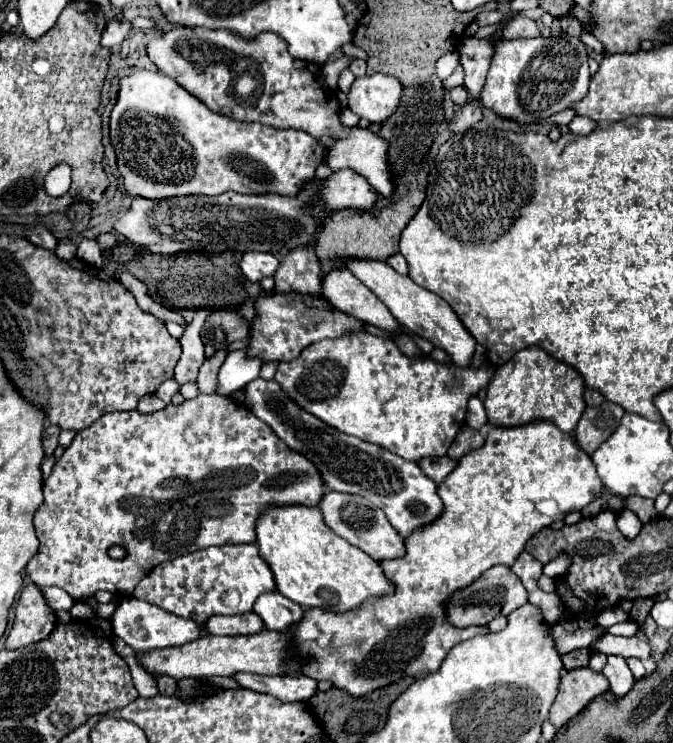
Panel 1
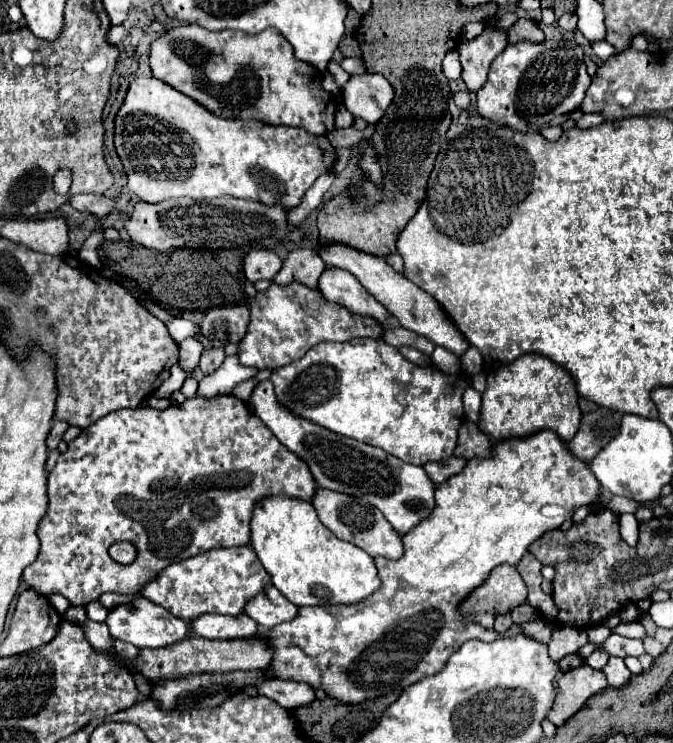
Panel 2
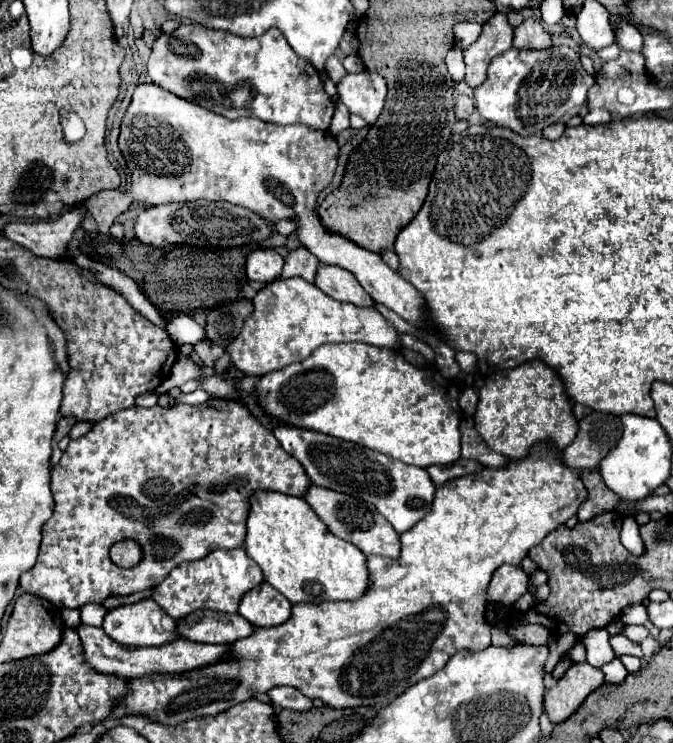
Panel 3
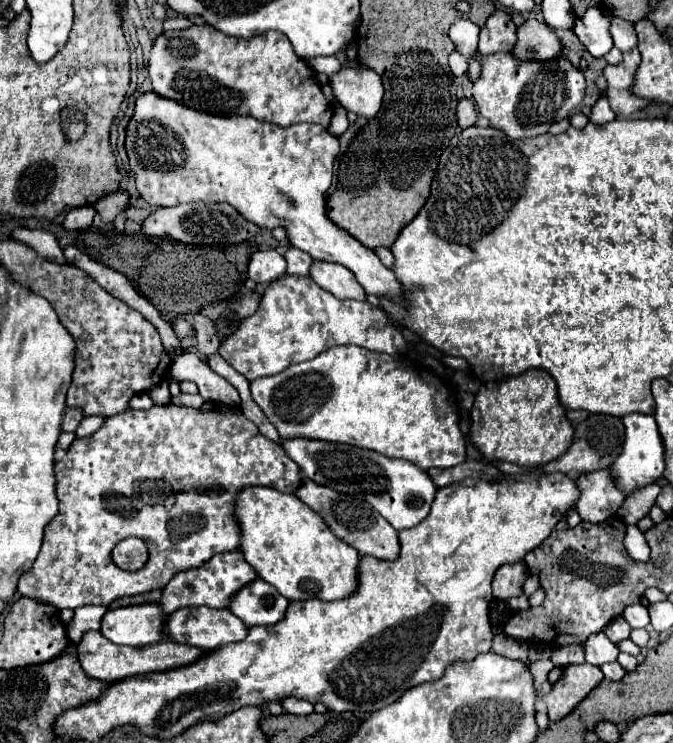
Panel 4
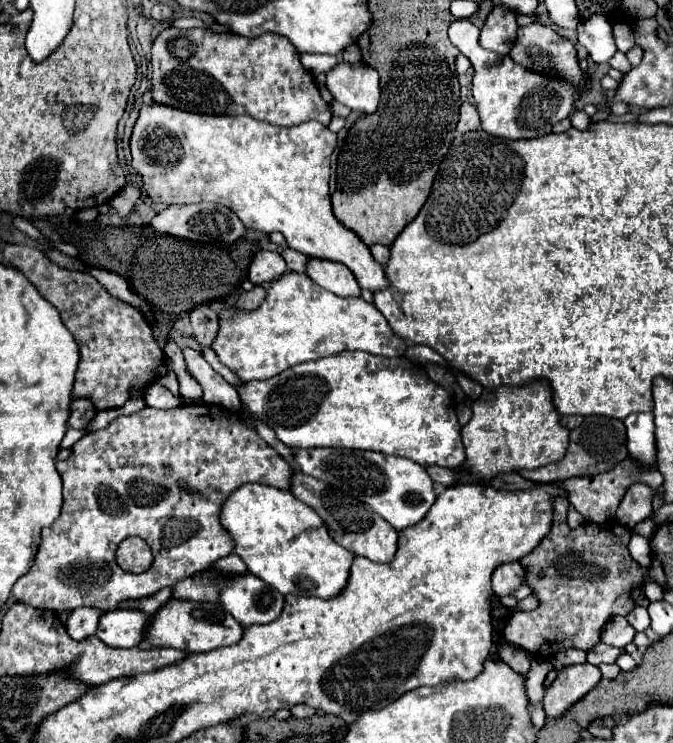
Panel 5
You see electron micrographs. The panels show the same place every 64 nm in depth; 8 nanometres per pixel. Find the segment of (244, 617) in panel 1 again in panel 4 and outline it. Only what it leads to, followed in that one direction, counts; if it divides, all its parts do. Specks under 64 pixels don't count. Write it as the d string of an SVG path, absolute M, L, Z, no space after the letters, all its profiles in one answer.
M196 606L196 608L184 608L166 618L166 638L180 642L180 644L216 650L230 642L244 640L246 636L248 636L248 626L238 616L232 616L232 612L228 612L226 608L216 610L216 608L208 608L208 606Z

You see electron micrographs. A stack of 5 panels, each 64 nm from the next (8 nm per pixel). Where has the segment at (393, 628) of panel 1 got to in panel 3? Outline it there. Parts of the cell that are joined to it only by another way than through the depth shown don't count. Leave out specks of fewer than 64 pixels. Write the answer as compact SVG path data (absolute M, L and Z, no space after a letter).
M546 440L544 444L536 444L536 448L532 452L528 452L526 458L520 460L508 460L508 464L504 468L490 468L484 466L480 472L456 478L456 480L448 480L448 484L442 484L436 490L436 498L432 504L432 512L428 512L428 516L424 516L424 520L420 520L420 524L416 524L416 528L410 528L408 532L402 534L402 556L398 560L390 560L390 558L382 558L382 556L366 556L368 562L368 570L370 570L370 580L372 580L372 588L366 592L366 596L362 596L360 600L354 602L322 602L322 604L296 604L292 608L292 616L290 620L286 620L280 626L272 626L272 628L256 628L248 638L238 640L232 644L232 654L228 660L220 662L220 664L212 664L208 668L202 670L192 670L192 672L184 672L184 674L154 674L154 676L144 676L144 678L134 678L130 680L130 692L128 696L122 698L122 706L126 708L126 714L146 714L162 724L174 726L180 724L188 718L196 718L196 716L214 716L218 712L228 710L230 706L244 702L248 698L254 696L254 692L268 692L272 686L294 686L300 692L304 692L308 698L322 698L324 704L330 704L334 708L356 708L356 706L374 706L374 708L382 708L386 704L390 704L396 696L400 696L404 690L408 690L412 684L436 674L438 670L442 670L446 666L446 662L460 650L470 648L470 650L482 650L488 644L492 644L490 640L490 626L486 622L484 610L486 610L486 588L490 582L492 572L502 566L502 564L520 564L524 560L524 556L528 554L528 550L534 544L540 544L544 540L546 534L550 534L552 530L556 530L558 526L562 526L568 518L572 518L580 504L588 498L588 490L582 482L582 476L578 472L574 472L572 468L568 468L562 460L560 460L560 452L556 452L556 446Z

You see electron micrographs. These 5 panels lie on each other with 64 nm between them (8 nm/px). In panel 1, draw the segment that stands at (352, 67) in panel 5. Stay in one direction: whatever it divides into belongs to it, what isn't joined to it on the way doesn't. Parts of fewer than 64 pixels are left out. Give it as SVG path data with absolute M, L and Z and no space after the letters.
M372 74L356 78L348 92L348 108L370 122L384 122L400 106L402 84L394 76Z

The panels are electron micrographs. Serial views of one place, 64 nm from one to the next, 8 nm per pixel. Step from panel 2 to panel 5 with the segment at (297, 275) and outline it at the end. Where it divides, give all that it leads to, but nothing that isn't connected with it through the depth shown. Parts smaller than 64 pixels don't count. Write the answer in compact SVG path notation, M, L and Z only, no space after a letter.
M286 248L286 250L282 252L282 256L284 256L284 260L286 260L286 264L288 264L288 268L290 268L292 272L306 272L308 256L304 256L302 252L296 252L296 250L292 250L292 248Z

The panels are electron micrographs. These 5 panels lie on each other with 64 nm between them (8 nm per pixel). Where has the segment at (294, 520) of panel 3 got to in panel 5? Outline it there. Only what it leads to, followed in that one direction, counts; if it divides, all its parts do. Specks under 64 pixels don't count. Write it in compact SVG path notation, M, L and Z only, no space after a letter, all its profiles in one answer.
M244 484L234 490L222 506L222 526L234 540L234 552L246 562L248 572L284 596L336 598L350 578L354 552L336 544L322 518L290 490L276 490L264 484Z

